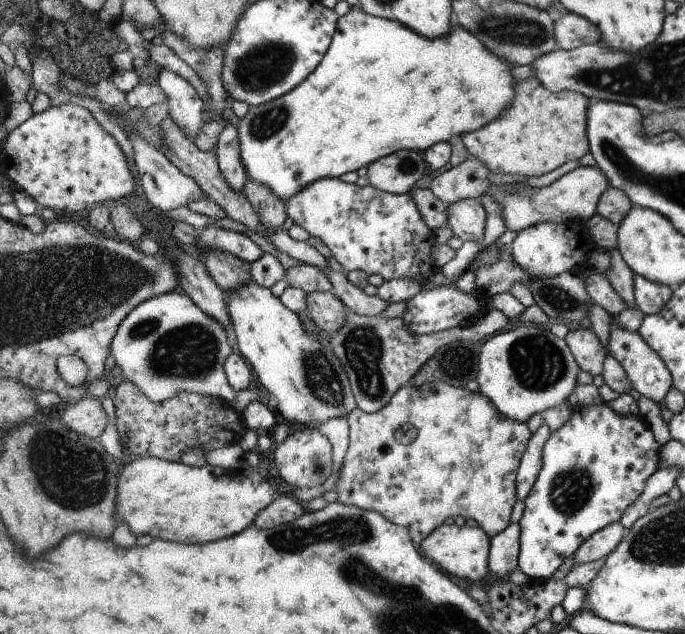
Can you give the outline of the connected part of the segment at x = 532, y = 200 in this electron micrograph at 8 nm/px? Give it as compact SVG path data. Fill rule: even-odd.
M576 167L574 170L552 182L550 186L532 186L532 184L518 184L518 182L500 182L490 184L485 194L492 194L492 198L502 208L504 226L508 230L521 231L529 226L536 226L540 222L554 222L566 224L573 222L584 223L598 212L599 199L607 192L608 178L599 167Z

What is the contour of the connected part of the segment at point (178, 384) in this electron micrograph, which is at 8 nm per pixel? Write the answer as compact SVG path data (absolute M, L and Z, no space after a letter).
M183 289L156 296L142 302L127 316L127 320L120 327L118 336L112 344L112 355L117 361L117 366L122 368L125 380L138 384L154 402L166 402L180 392L198 392L198 394L210 394L222 401L234 400L238 391L234 390L228 382L224 362L230 353L236 350L232 333L224 330L222 324L218 324L212 314L200 308L196 300Z

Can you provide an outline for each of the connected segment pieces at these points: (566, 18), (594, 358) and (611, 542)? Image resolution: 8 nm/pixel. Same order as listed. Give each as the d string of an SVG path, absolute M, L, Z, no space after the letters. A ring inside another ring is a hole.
M567 12L554 21L556 46L562 50L574 50L585 44L600 44L600 30L590 20L576 13Z
M583 326L574 331L570 330L563 339L571 347L576 362L584 372L588 372L594 378L602 374L604 361L608 354L592 328Z
M614 522L614 524L599 530L598 533L592 534L574 554L574 566L605 559L622 542L625 533L626 529L622 523Z

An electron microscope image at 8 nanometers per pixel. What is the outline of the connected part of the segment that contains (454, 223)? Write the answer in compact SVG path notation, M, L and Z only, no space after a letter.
M466 199L449 204L446 214L447 226L462 242L483 240L486 211L479 199Z

